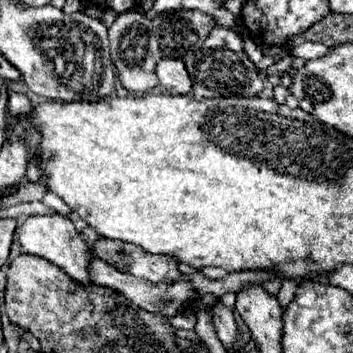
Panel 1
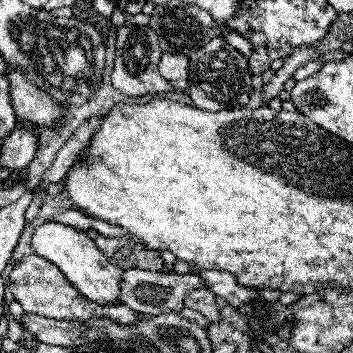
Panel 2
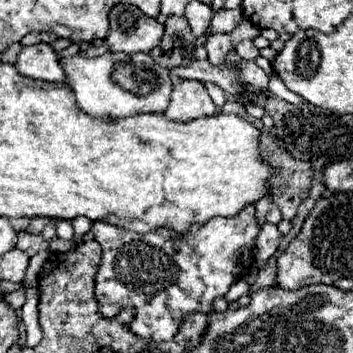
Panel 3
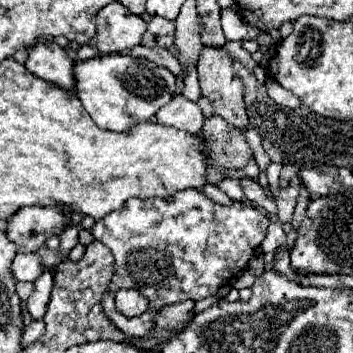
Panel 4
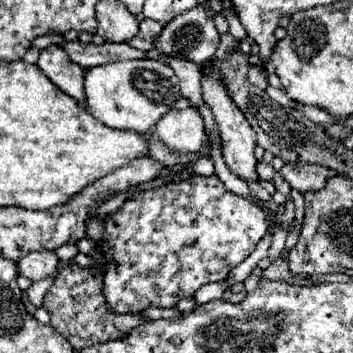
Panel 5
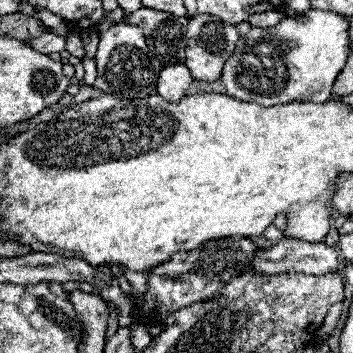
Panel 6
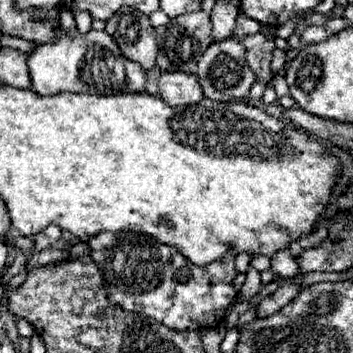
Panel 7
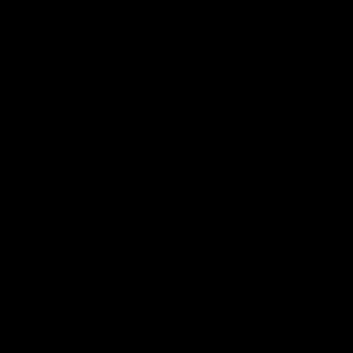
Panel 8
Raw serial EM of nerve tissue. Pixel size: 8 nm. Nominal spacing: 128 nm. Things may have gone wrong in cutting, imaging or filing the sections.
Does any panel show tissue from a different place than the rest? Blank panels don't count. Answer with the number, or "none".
none

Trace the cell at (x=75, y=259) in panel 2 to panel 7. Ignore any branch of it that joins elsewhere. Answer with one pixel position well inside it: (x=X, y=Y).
(x=243, y=179)

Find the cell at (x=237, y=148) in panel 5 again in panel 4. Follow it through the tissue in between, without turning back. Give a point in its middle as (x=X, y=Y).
(x=225, y=90)

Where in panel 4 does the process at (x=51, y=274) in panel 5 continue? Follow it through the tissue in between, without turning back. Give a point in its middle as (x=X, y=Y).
(x=28, y=267)

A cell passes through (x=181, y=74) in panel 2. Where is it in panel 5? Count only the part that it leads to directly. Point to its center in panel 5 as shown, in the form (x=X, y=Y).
(x=182, y=129)

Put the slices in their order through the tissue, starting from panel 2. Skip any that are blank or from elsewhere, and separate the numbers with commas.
2, 1, 6, 7, 3, 4, 5

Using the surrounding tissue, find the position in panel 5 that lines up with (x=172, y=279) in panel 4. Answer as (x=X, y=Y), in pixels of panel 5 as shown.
(x=167, y=280)

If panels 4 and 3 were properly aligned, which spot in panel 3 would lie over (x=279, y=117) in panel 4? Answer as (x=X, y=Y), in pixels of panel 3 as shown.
(x=284, y=112)

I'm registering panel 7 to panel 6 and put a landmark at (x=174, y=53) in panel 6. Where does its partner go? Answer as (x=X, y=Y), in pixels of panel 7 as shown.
(x=175, y=55)

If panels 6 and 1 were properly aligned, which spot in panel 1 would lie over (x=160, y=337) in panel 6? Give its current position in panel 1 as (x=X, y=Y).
(x=194, y=336)

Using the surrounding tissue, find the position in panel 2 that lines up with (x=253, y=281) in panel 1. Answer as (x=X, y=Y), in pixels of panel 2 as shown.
(x=249, y=279)

